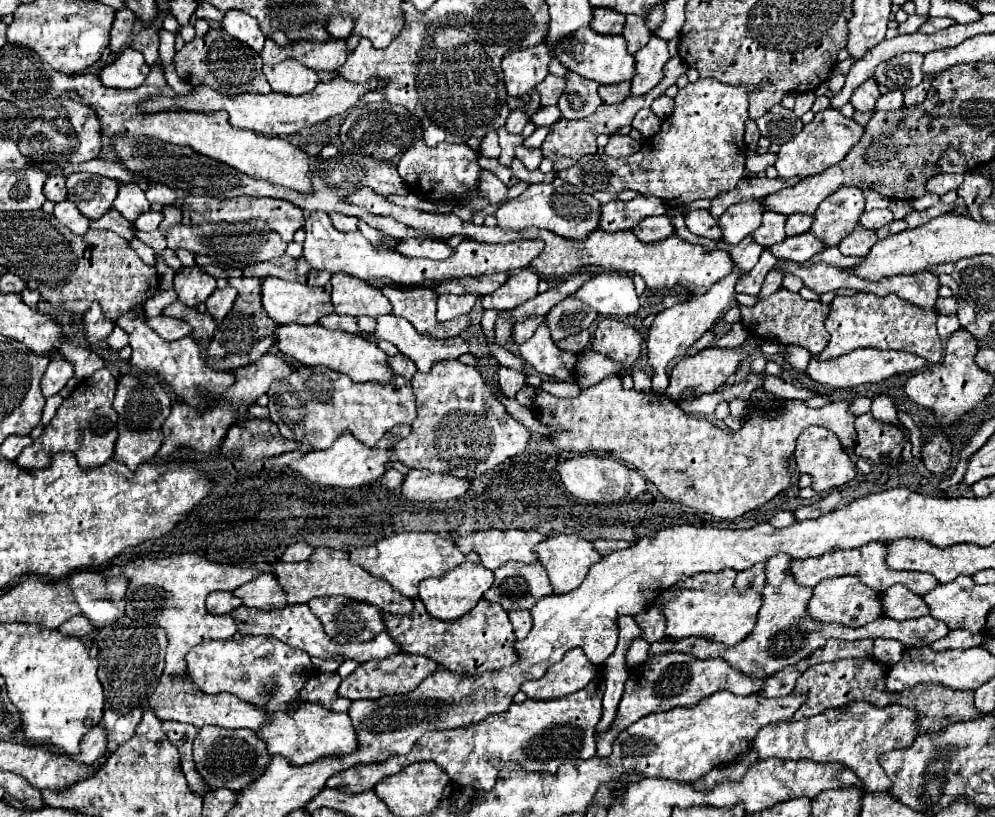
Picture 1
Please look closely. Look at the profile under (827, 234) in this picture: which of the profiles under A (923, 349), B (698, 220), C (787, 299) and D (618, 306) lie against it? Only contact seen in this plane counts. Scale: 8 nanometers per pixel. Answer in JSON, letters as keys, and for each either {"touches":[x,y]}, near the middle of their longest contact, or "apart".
{"A":"apart","B":"apart","C":"apart","D":"apart"}

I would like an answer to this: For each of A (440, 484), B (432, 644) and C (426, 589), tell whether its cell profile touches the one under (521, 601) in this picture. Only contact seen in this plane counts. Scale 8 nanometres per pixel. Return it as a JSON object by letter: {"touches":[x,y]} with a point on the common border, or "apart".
{"A":"apart","B":{"touches":[497,603]},"C":{"touches":[491,584]}}

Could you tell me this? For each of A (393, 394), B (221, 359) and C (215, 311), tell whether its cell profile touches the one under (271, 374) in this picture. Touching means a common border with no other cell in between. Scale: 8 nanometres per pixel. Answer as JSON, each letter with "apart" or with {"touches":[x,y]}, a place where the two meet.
{"A":{"touches":[280,379]},"B":{"touches":[251,363]},"C":"apart"}

